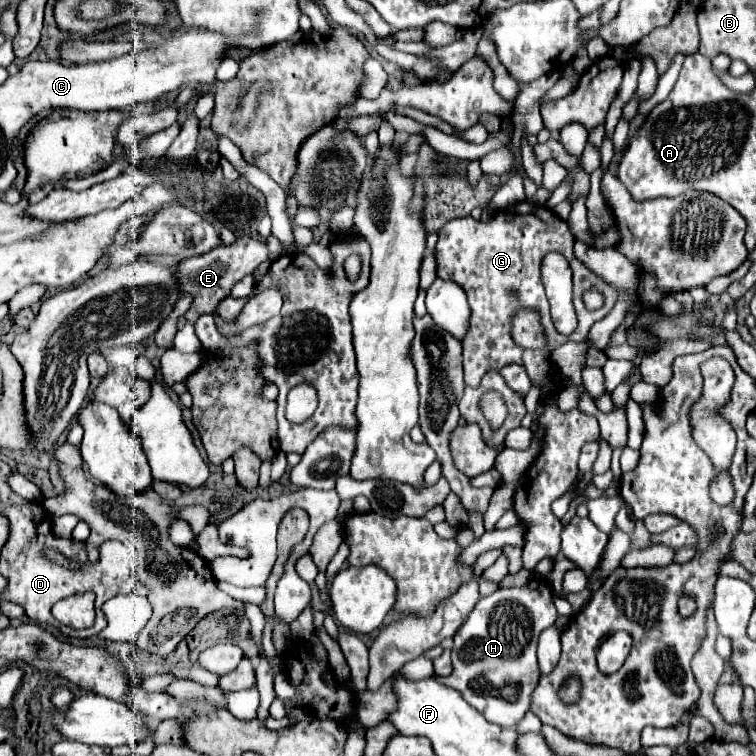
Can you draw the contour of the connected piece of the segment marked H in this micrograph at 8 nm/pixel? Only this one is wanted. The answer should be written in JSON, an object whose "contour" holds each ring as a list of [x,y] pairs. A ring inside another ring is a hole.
{"contour":[[[533,576],[521,588],[501,588],[481,598],[455,634],[455,646],[451,650],[453,674],[437,680],[457,690],[489,722],[513,728],[527,714],[533,690],[541,678],[537,638],[555,620],[553,590],[539,576]]]}

